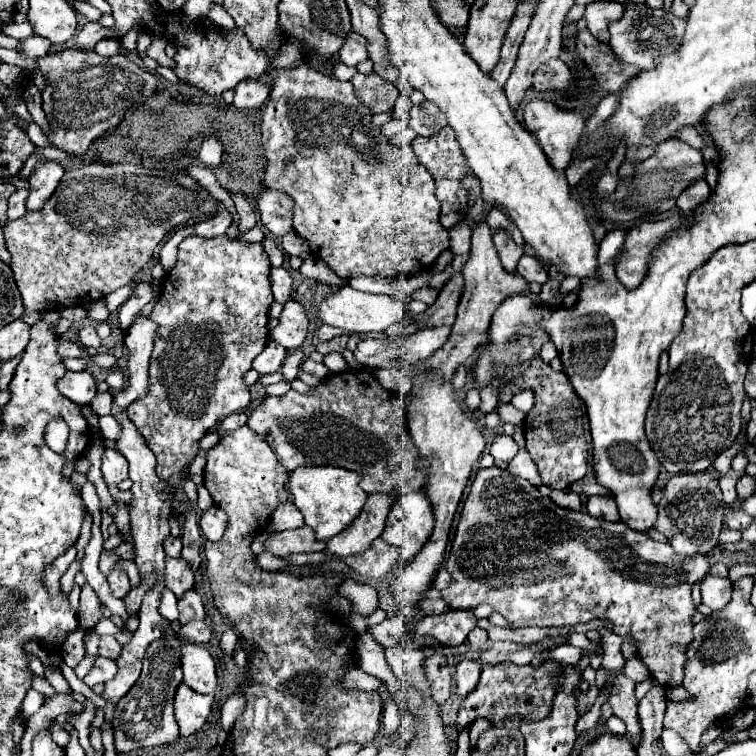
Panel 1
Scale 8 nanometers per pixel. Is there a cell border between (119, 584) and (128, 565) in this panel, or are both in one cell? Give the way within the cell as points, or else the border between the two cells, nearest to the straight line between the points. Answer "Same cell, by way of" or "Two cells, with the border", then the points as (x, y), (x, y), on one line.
Two cells, with the border (118, 564), (121, 567), (121, 569), (127, 572), (131, 587), (133, 587)

